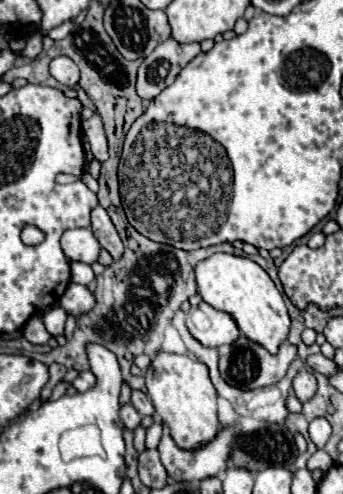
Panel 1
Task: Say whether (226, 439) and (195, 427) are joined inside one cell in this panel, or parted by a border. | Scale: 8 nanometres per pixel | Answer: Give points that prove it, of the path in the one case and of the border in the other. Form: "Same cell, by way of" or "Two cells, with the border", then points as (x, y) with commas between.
Two cells, with the border (169, 435), (172, 436), (173, 442), (179, 448), (194, 451), (194, 449), (203, 448), (210, 441), (213, 441), (221, 428)

